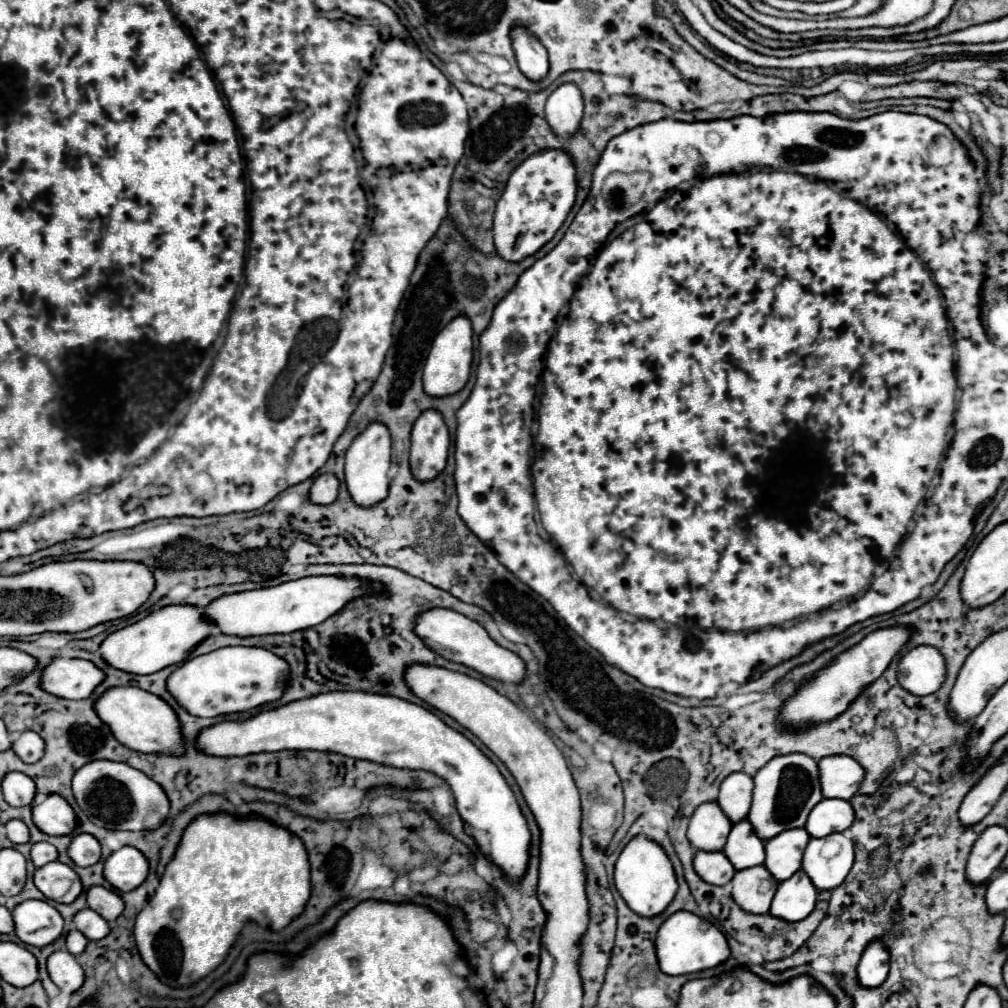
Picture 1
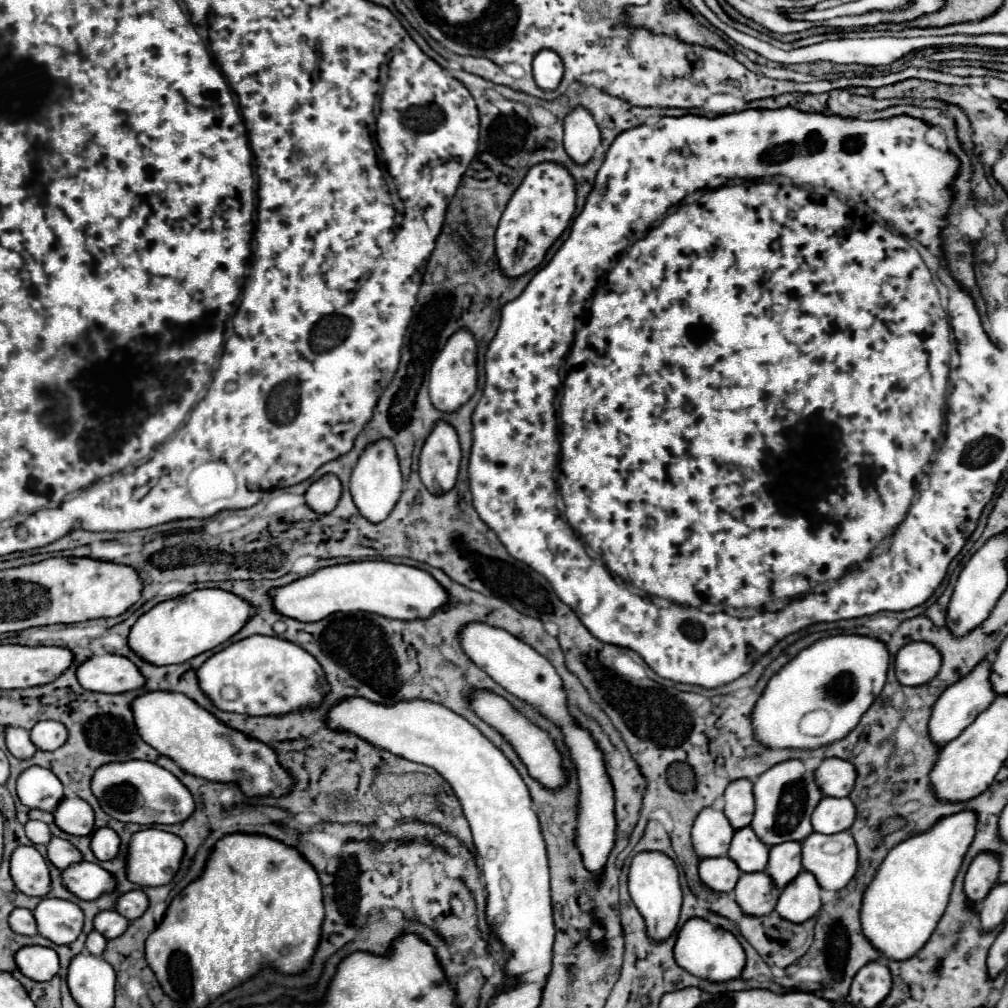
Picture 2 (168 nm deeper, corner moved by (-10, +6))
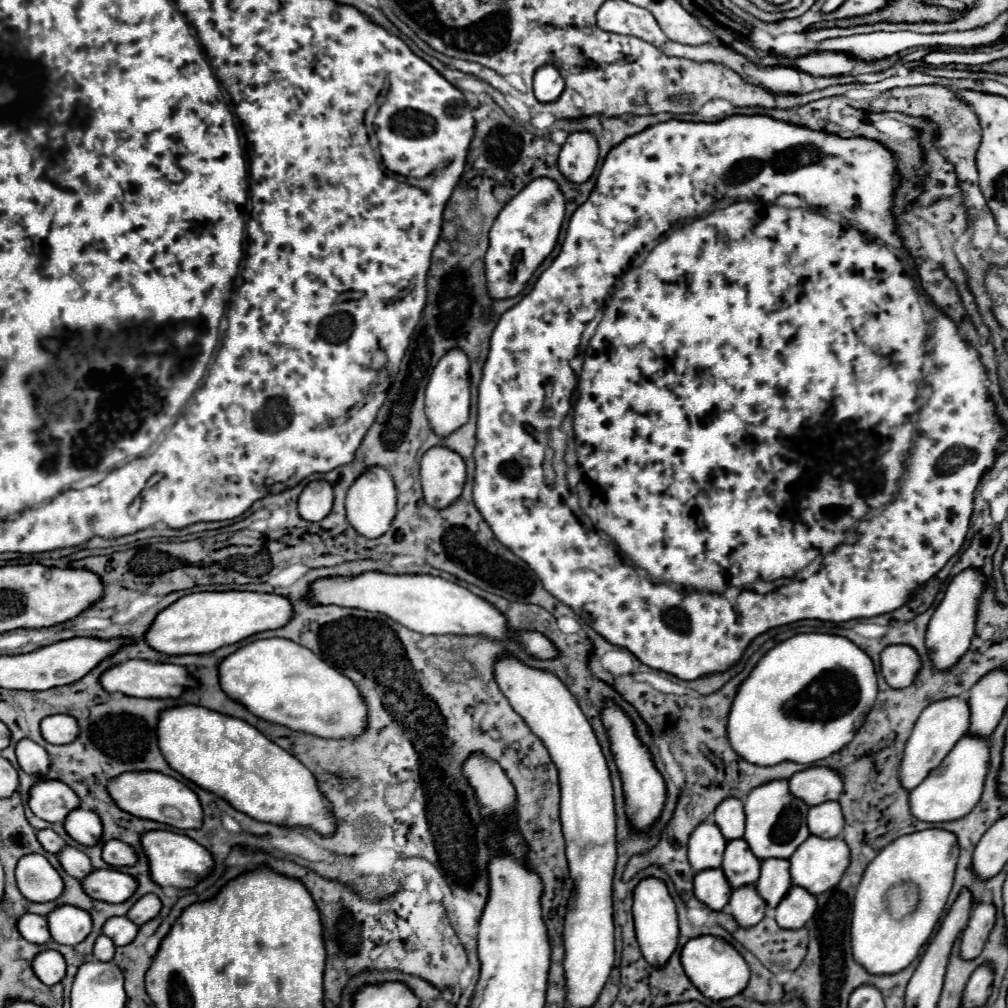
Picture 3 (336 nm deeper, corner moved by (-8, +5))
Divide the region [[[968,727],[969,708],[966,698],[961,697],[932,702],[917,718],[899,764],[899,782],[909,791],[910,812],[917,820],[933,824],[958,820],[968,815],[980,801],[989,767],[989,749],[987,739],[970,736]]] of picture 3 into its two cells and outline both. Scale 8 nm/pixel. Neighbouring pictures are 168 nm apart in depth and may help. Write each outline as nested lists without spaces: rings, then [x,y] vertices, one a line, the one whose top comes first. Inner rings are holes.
[[[952,697],[932,702],[924,708],[917,718],[914,729],[906,742],[899,764],[899,782],[906,791],[912,791],[934,770],[942,764],[944,758],[956,746],[969,727],[969,708],[966,698]]]
[[[966,733],[944,758],[942,764],[932,770],[919,786],[909,791],[908,802],[912,816],[921,822],[933,824],[964,818],[982,797],[988,767],[987,739]]]

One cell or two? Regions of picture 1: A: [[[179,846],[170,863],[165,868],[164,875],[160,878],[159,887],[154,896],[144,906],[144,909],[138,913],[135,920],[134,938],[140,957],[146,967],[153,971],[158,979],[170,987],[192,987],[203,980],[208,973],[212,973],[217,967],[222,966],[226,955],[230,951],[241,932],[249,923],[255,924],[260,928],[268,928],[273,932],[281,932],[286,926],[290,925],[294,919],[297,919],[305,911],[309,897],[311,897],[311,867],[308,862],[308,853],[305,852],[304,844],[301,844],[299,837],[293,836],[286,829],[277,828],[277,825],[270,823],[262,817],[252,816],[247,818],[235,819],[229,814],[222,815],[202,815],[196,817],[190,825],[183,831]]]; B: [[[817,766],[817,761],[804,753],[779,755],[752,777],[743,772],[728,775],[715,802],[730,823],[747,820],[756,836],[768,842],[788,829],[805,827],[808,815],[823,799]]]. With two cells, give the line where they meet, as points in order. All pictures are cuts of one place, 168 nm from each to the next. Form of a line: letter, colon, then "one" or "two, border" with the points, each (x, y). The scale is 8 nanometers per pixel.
A: one
B: two, border (751, 777), (751, 802), (747, 819)

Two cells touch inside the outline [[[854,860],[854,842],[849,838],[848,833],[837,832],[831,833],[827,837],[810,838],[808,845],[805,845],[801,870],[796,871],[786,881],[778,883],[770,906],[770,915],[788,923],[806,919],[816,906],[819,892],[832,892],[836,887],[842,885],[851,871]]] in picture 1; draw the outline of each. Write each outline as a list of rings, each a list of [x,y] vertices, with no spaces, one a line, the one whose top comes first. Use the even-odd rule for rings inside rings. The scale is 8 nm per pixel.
[[[831,833],[827,837],[810,838],[808,845],[805,845],[801,871],[808,875],[808,878],[819,892],[832,892],[836,887],[844,883],[846,876],[851,871],[854,860],[854,842],[849,838],[848,833]]]
[[[798,870],[792,877],[778,883],[770,906],[770,915],[788,923],[806,919],[819,899],[819,890],[804,871]]]

